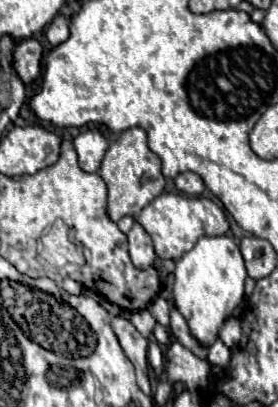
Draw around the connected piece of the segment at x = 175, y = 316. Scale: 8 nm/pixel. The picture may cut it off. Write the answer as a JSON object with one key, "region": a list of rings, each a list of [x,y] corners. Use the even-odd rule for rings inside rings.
{"region":[[[177,309],[171,311],[171,333],[183,347],[187,347],[193,353],[199,353],[199,357],[207,357],[207,349],[197,349],[197,341],[189,337],[189,327],[185,325],[185,319],[181,317],[181,313],[177,313]]]}

